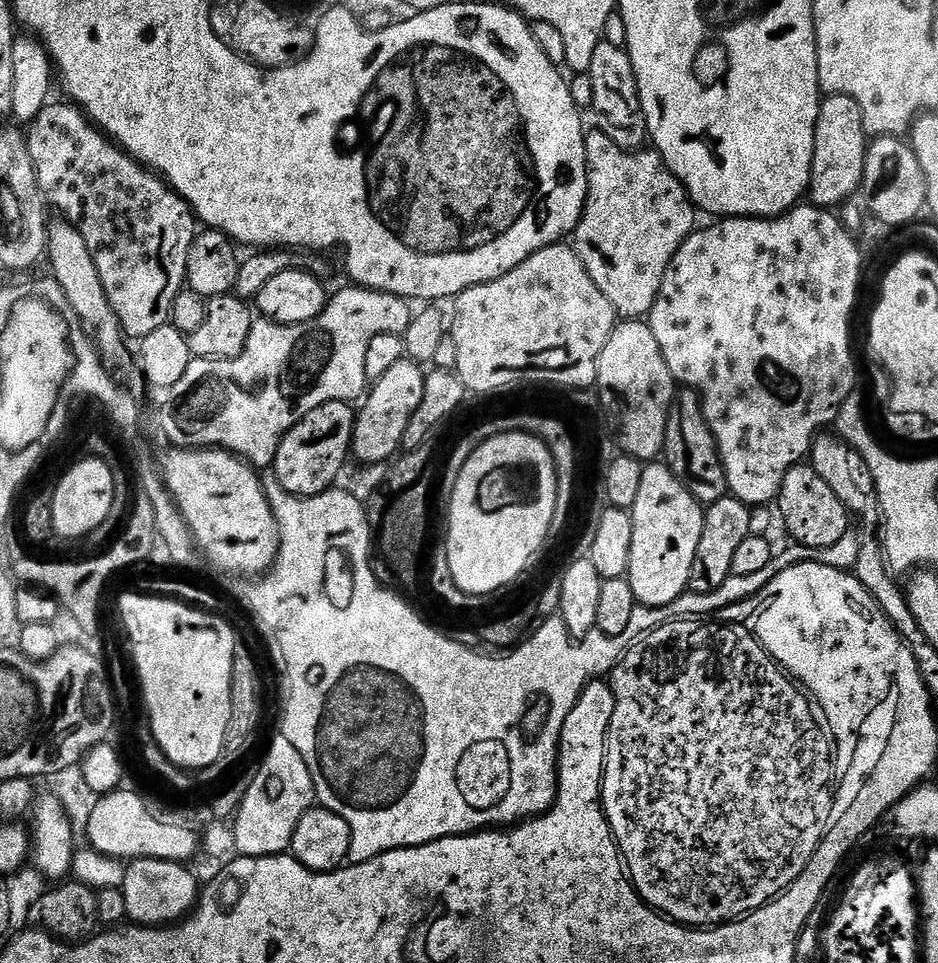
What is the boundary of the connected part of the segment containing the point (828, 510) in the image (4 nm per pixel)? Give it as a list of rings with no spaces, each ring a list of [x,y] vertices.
[[[801,462],[788,471],[784,481],[780,483],[779,504],[779,519],[780,516],[784,519],[785,530],[796,539],[793,541],[799,547],[809,550],[832,548],[843,536],[849,535],[850,513],[847,506],[842,498],[838,498],[838,494],[834,494],[834,490],[830,490],[830,486],[826,486],[824,479],[818,478],[811,463]]]

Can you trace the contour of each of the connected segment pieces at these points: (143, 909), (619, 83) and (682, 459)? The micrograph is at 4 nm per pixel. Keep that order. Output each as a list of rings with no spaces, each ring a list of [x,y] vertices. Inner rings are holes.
[[[133,860],[124,872],[122,891],[126,898],[127,919],[140,926],[171,926],[195,909],[198,884],[188,872],[176,872],[171,860]]]
[[[602,46],[594,50],[594,58],[590,58],[590,66],[586,75],[592,87],[591,111],[596,112],[595,127],[606,134],[619,148],[636,150],[643,140],[649,139],[648,123],[644,121],[644,111],[640,108],[640,91],[634,74],[634,66],[630,62],[624,48]]]
[[[684,390],[675,397],[668,418],[668,434],[664,438],[664,452],[668,467],[697,500],[709,505],[729,495],[726,474],[720,461],[720,451],[704,417],[700,397],[695,391]]]

